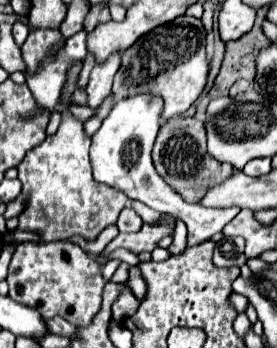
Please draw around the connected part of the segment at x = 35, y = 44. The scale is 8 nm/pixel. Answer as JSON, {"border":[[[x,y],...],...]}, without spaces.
{"border":[[[38,29],[30,31],[30,37],[22,45],[22,59],[28,65],[28,73],[36,71],[36,65],[46,59],[46,51],[50,49],[52,43],[60,41],[60,31],[58,29]]]}

